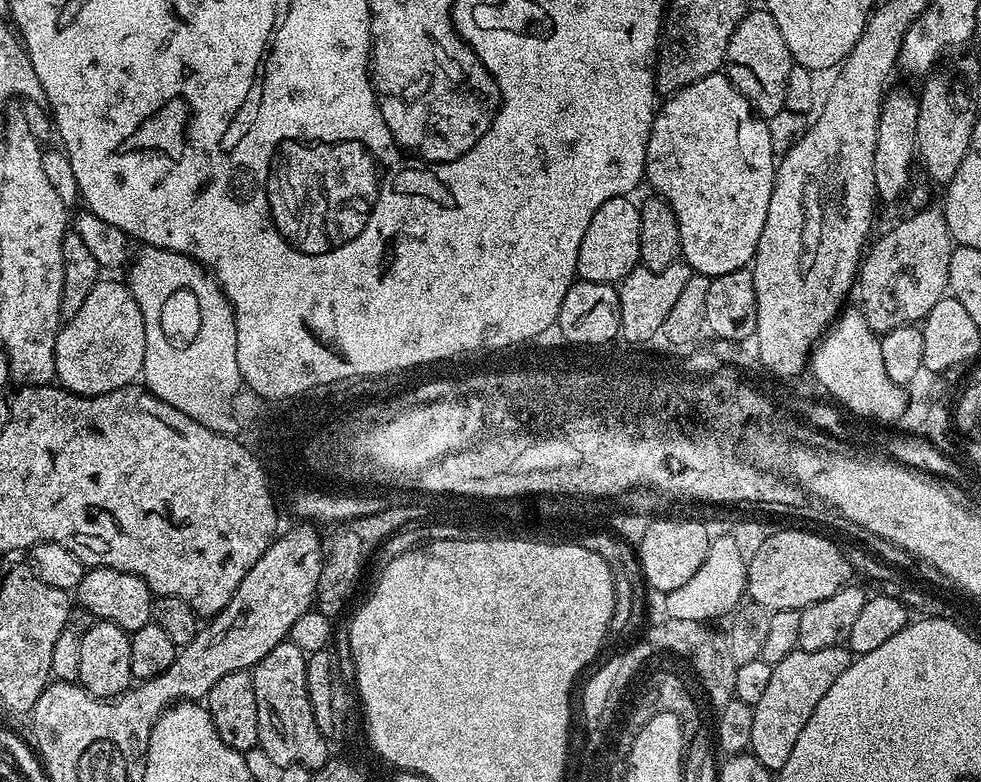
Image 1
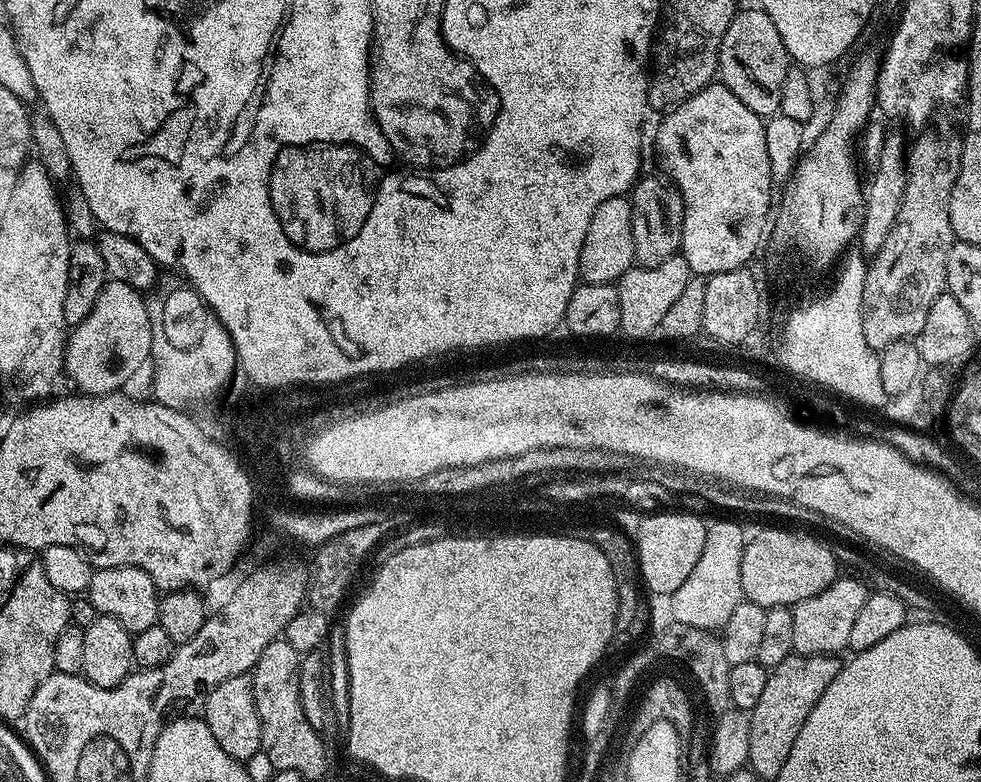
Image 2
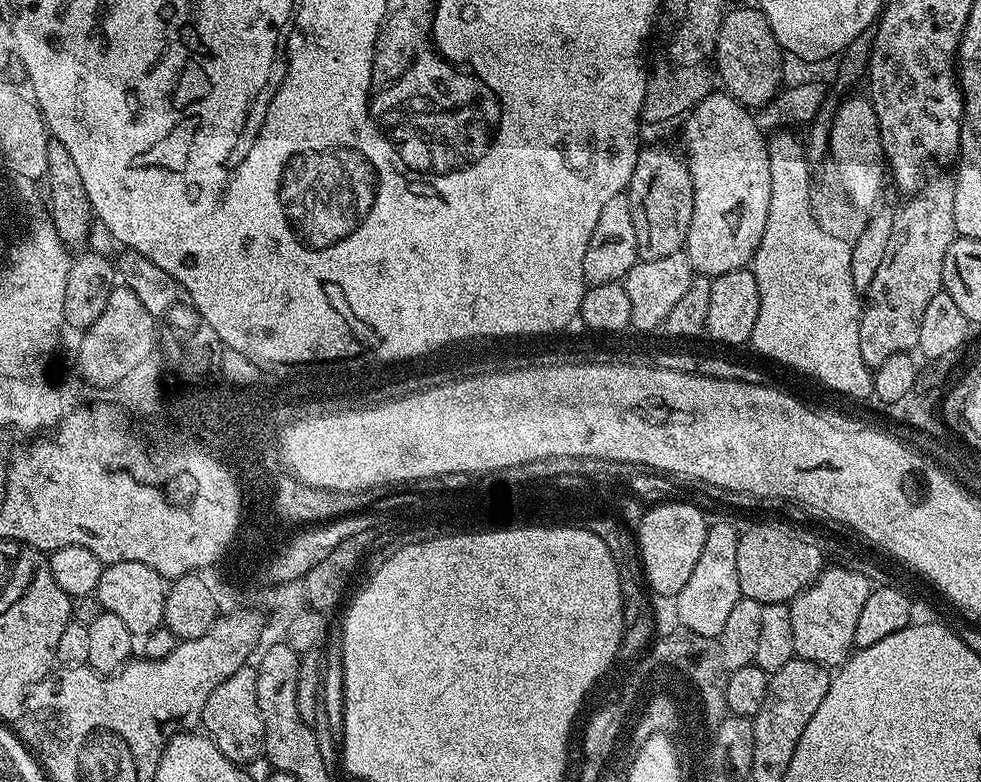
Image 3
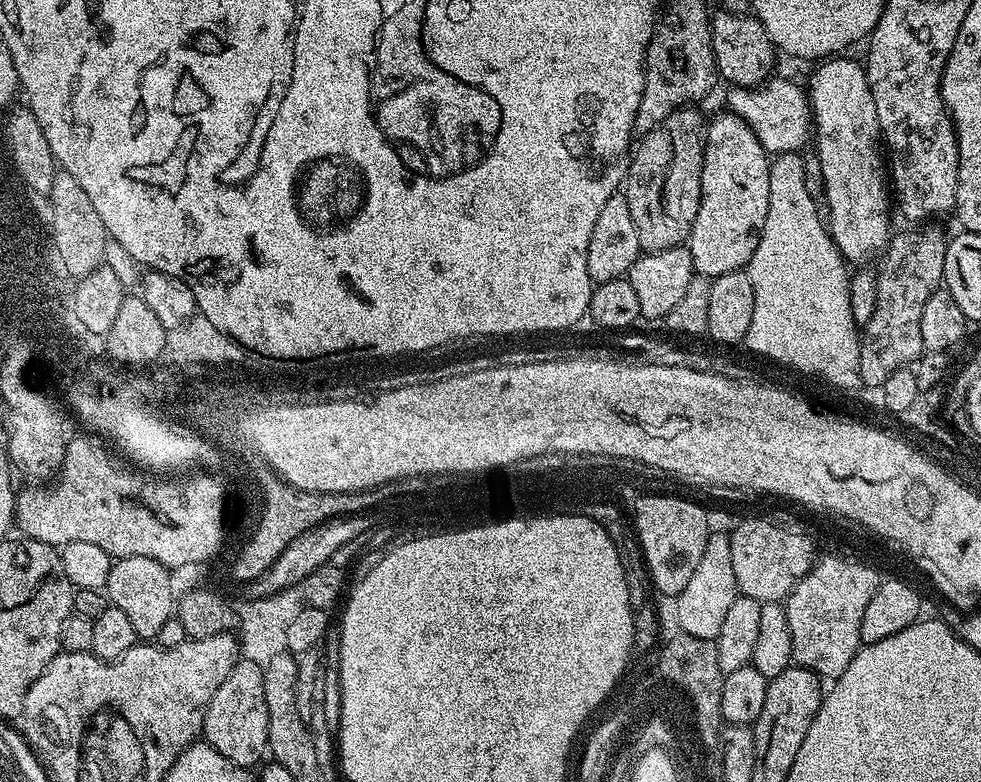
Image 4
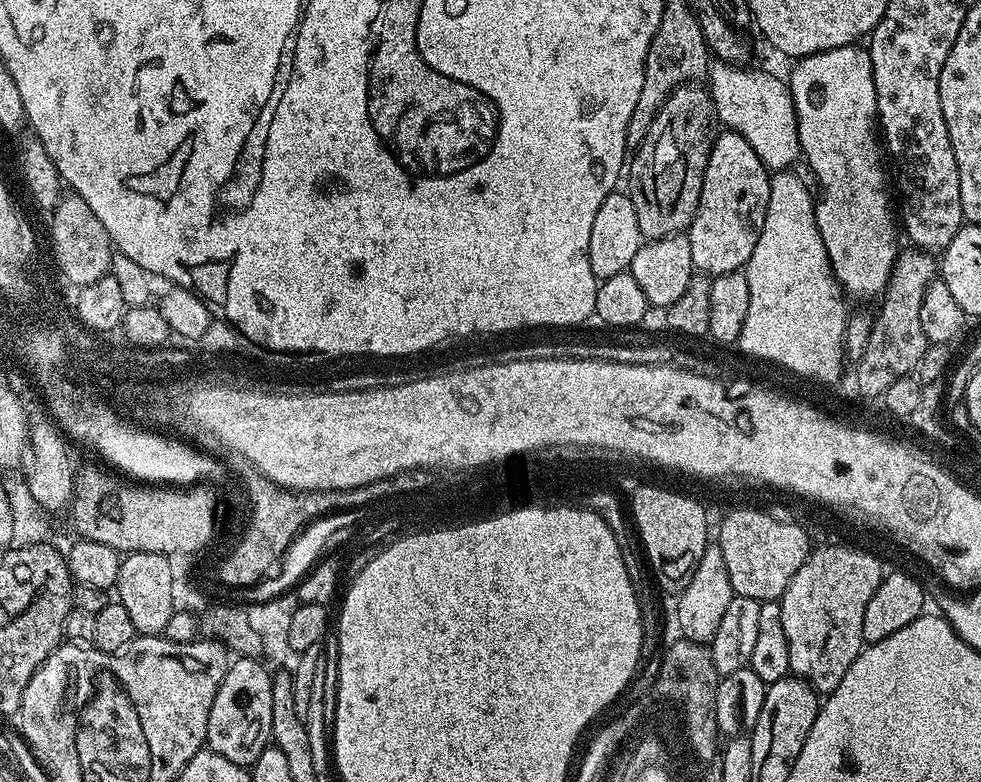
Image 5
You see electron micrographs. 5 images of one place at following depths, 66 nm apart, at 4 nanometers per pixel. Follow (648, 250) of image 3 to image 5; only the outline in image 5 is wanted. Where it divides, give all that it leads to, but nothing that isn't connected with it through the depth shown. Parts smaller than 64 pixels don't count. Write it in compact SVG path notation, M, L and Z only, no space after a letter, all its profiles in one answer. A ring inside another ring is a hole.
M696 82L675 88L654 122L650 122L646 138L635 149L636 157L631 157L626 168L626 191L634 202L639 230L645 239L679 235L692 224L700 205L706 162L717 135L711 91Z

